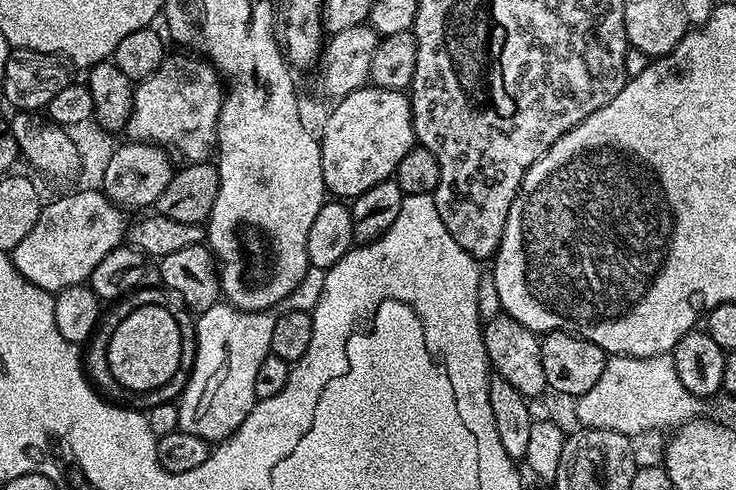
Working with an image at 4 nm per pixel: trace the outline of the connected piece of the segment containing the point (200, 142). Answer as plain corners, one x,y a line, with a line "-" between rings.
176,50
173,56
172,53
165,55
158,70
154,70
154,74
135,85
132,93
132,113
126,125
127,139
132,142
159,144
173,153
181,152
185,156
184,160
188,162
207,161
216,148
216,123
220,117
224,94
222,77
207,60
180,50

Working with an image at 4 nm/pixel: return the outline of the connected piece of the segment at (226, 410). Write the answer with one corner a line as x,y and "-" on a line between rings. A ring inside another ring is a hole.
217,302
199,313
196,321
196,355
191,361
192,377
182,388
179,397
180,427
179,431
189,432
209,442
228,439
230,434
242,426
246,414
256,405
254,394
254,377
258,374
258,366
271,353
270,338
274,335
276,316
271,311
241,312
227,302

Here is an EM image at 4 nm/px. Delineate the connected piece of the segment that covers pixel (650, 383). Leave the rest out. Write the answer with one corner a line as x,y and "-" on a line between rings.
671,355
663,356
612,356
606,370
602,370
602,378
586,390
586,394
575,397
577,418
586,428
598,430
614,430
629,438
637,438
647,428
668,428
675,430
688,420
695,420
701,415
701,401
686,386
682,386
682,378
678,378

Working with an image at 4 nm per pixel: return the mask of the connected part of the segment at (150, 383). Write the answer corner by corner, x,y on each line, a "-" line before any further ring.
153,304
134,310
130,318
122,318
122,326
114,330
108,347
110,374
114,374
121,389
129,392
149,392
173,383
183,356
184,335
180,333
174,314

